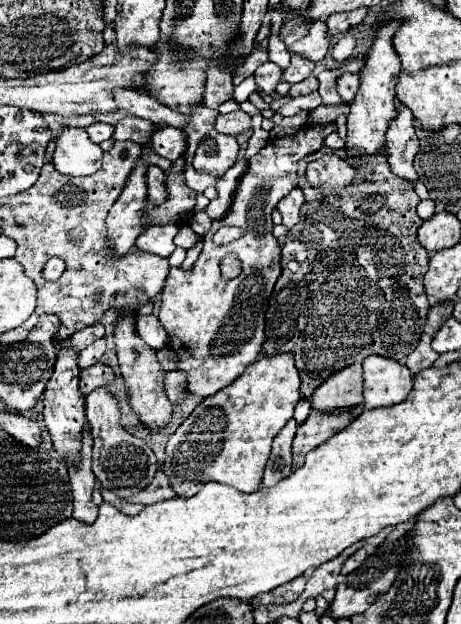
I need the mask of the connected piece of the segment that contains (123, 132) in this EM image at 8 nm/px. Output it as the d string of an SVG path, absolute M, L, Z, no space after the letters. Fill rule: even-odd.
M134 115L124 117L122 121L118 121L118 125L114 127L114 135L112 139L116 141L134 141L134 143L146 143L150 139L152 133L152 123Z

